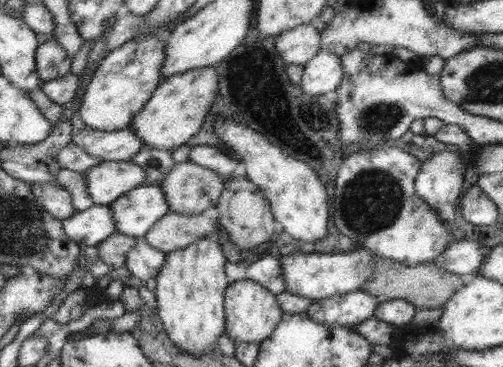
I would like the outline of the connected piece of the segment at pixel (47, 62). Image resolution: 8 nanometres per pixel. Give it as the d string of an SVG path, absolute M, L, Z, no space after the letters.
M54 38L39 45L36 51L38 76L44 82L71 73L72 62L73 57L69 57Z

